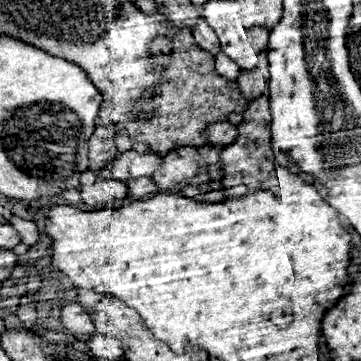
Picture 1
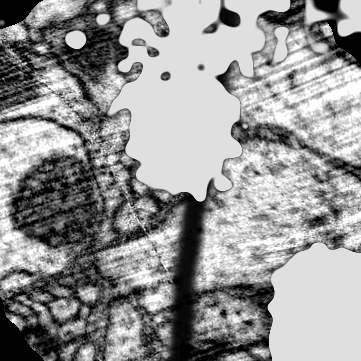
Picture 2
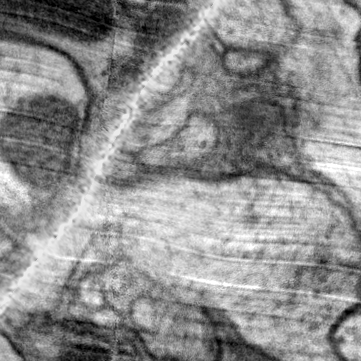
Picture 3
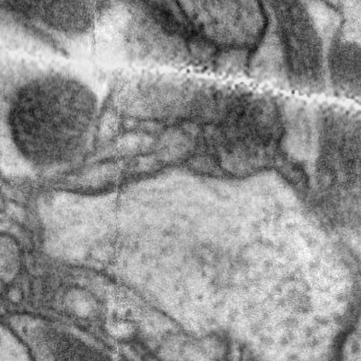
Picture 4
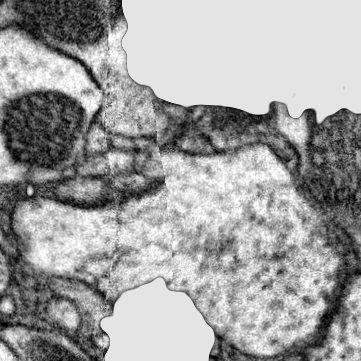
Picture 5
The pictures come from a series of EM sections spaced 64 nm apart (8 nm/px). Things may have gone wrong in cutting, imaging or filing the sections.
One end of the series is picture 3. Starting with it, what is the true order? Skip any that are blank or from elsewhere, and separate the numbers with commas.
3, 2, 1, 4, 5

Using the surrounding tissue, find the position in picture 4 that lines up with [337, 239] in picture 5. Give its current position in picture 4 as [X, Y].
[343, 261]

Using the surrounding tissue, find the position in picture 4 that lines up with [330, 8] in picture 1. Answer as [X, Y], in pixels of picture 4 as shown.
[320, 27]

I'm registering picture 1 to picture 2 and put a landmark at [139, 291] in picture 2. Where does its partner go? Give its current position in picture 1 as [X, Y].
[80, 262]

